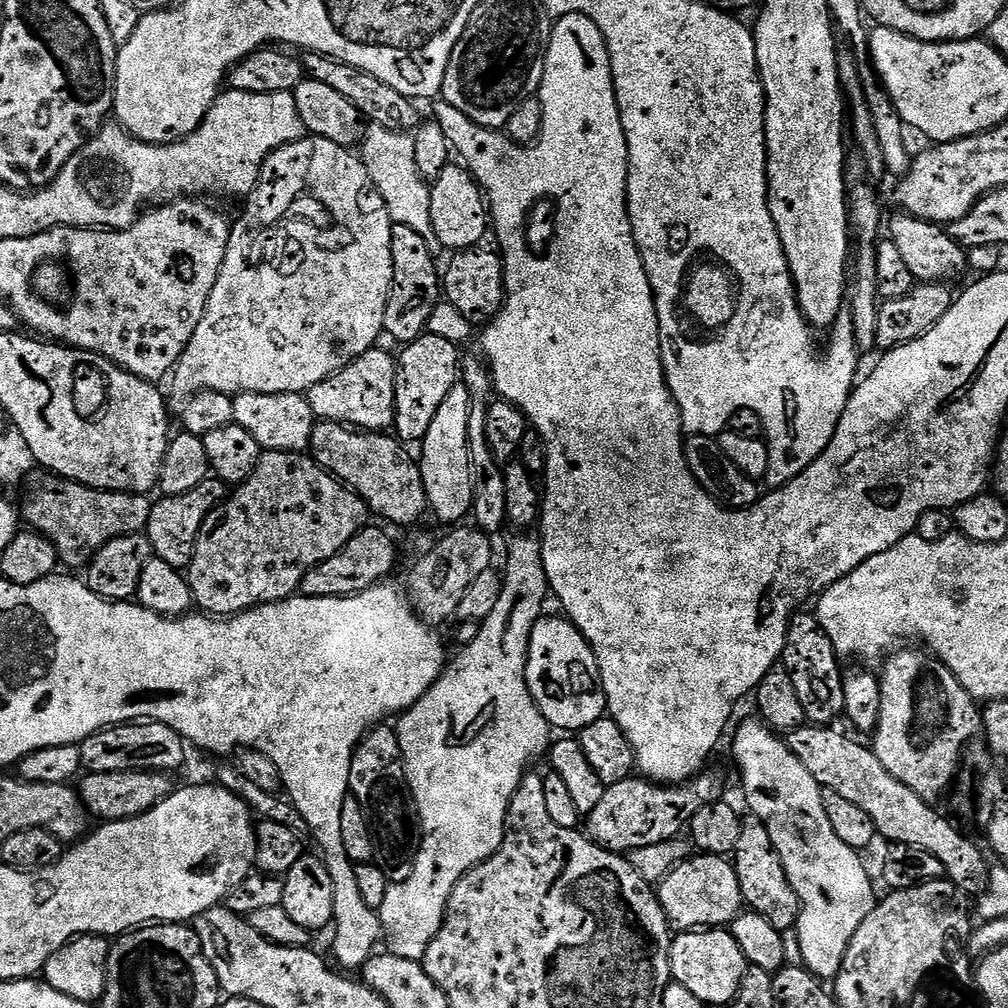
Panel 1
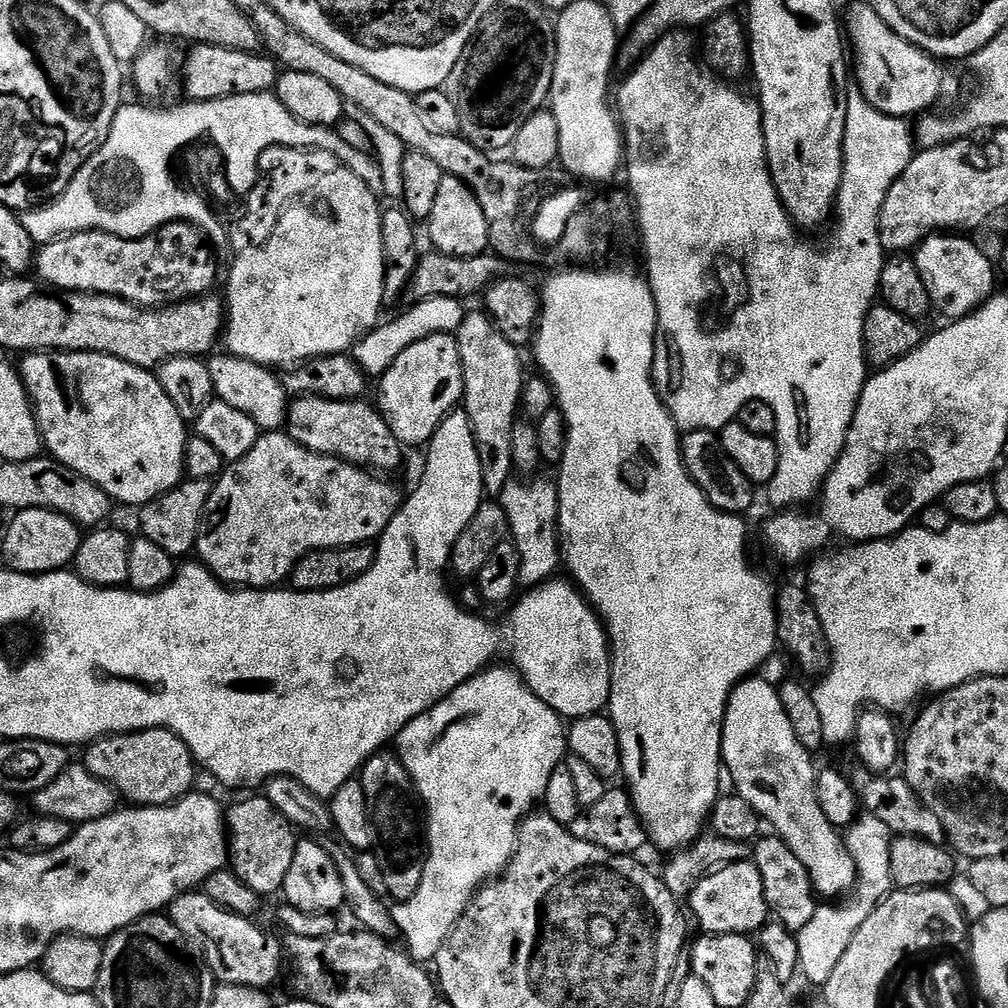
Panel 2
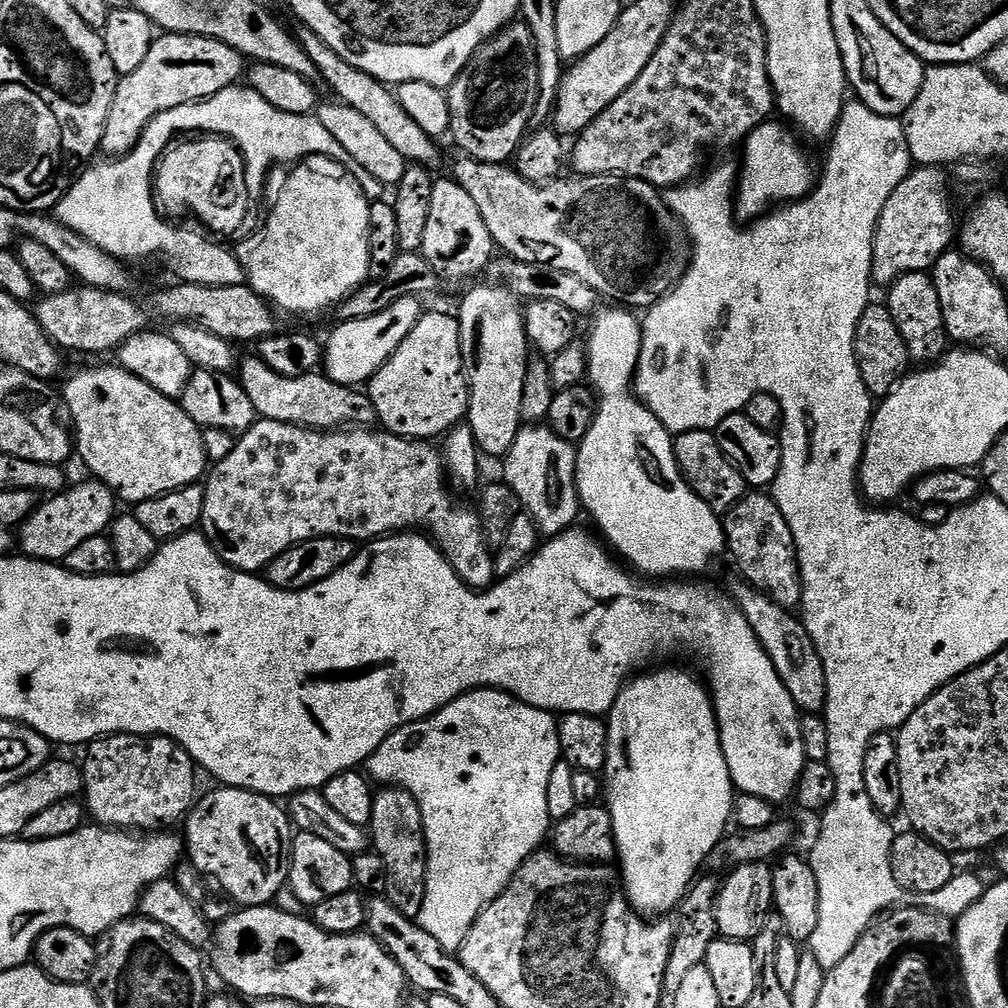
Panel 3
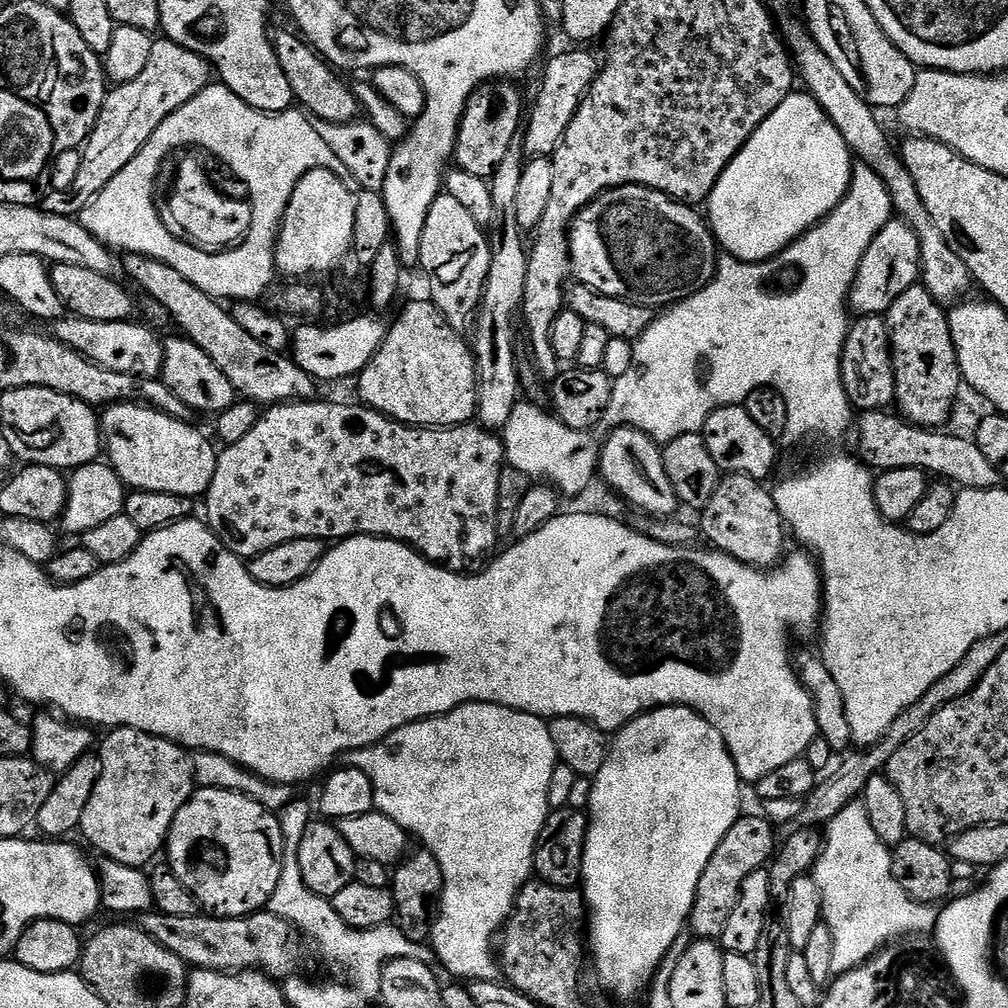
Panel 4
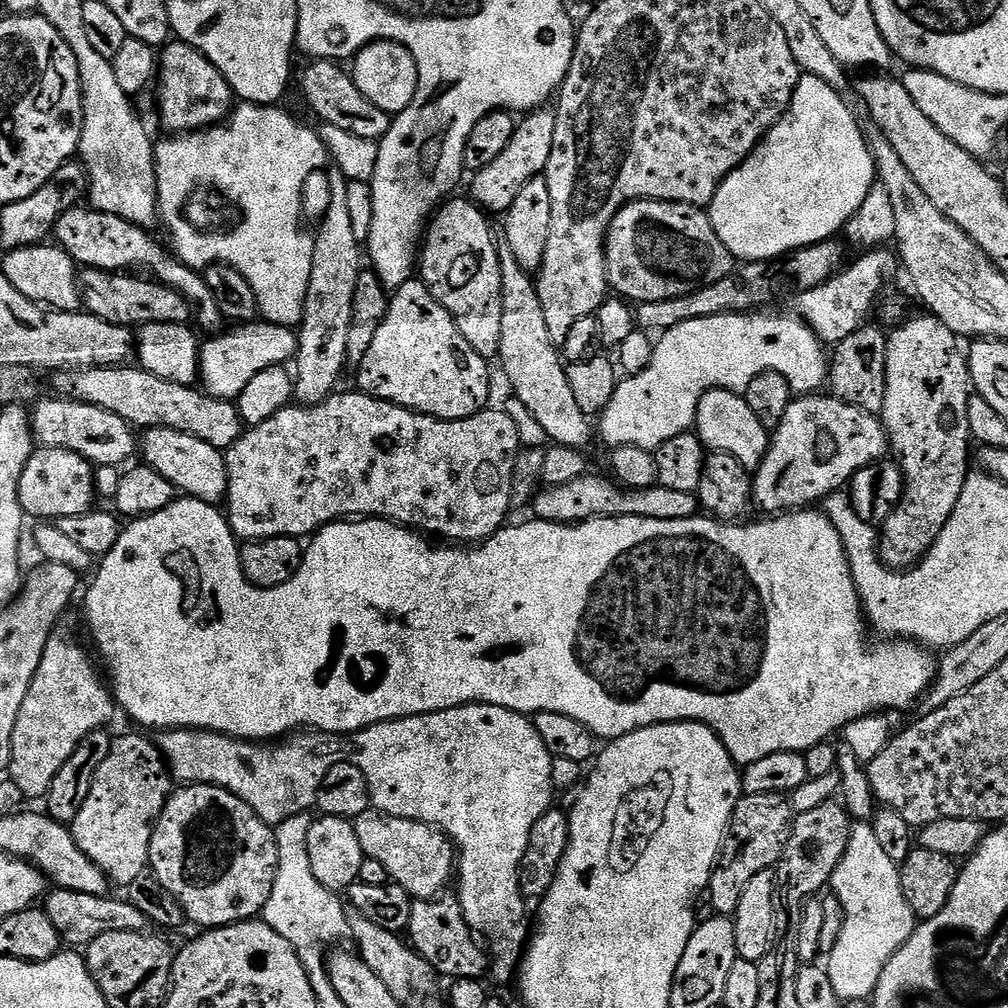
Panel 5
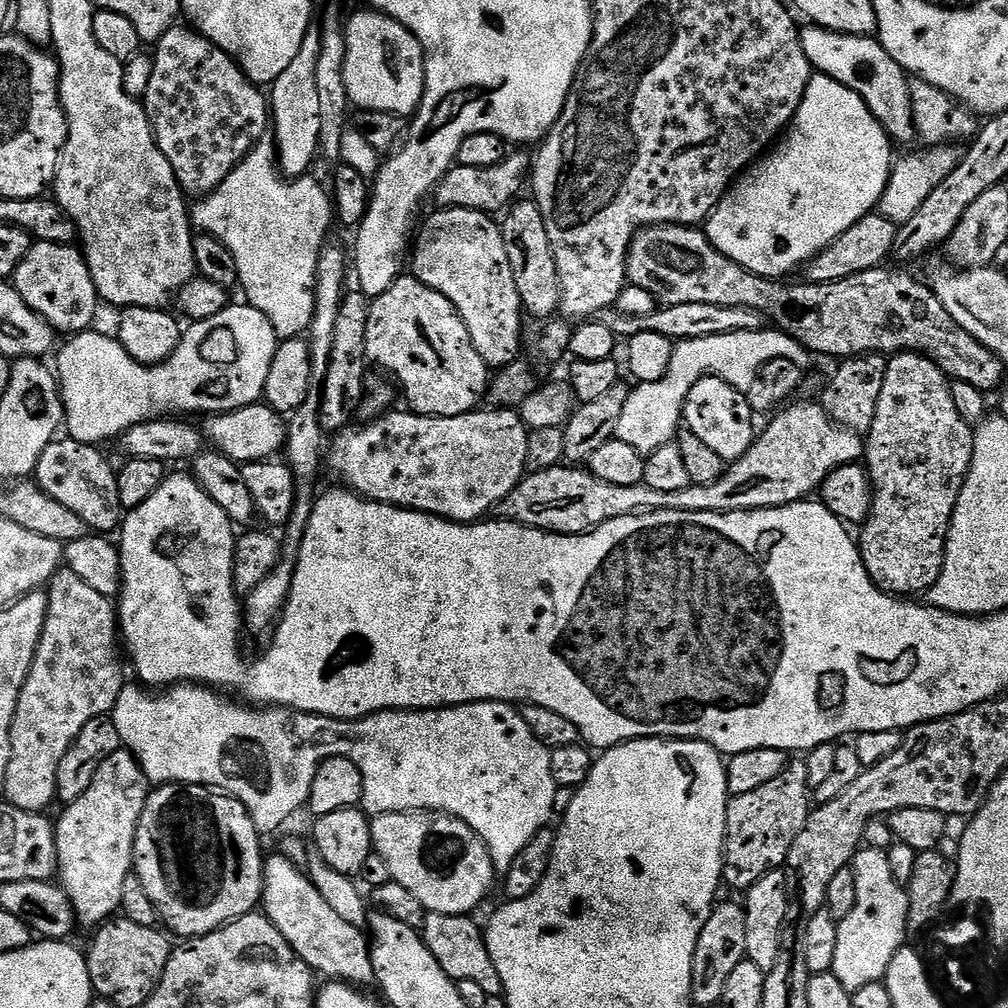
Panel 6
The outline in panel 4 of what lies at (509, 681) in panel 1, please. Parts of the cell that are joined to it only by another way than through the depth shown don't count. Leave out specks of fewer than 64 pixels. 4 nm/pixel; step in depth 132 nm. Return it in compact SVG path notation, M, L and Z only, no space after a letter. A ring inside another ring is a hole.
M518 402L514 410L510 410L510 422L506 422L502 430L507 467L522 470L522 474L526 474L533 481L547 482L565 497L580 496L584 491L587 493L588 480L597 479L598 476L598 444L591 440L591 435L581 434L566 427L551 411L543 412L544 410L541 405L531 402ZM469 702L451 708L441 716L425 716L423 720L414 720L411 724L403 724L391 734L372 744L368 748L357 748L351 753L351 767L362 770L366 778L370 778L370 786L374 786L375 811L388 816L405 832L421 840L423 847L434 854L438 866L442 870L444 885L438 897L438 915L433 919L430 929L430 948L440 959L440 964L460 982L475 982L478 980L496 980L501 975L502 969L498 963L494 945L501 935L502 929L508 922L508 915L516 904L516 896L525 884L529 883L533 875L532 855L536 852L536 843L544 823L548 821L548 787L550 774L554 774L558 757L554 750L554 740L550 738L547 723L539 716L531 716L528 712L519 712L501 704L477 704Z

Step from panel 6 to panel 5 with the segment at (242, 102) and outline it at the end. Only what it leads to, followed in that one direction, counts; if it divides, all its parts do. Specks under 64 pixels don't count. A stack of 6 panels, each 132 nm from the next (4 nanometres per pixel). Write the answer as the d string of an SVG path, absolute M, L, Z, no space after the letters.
M173 39L163 45L158 56L160 84L160 124L168 134L187 134L211 128L223 121L234 107L230 82L222 78L222 70L194 46Z

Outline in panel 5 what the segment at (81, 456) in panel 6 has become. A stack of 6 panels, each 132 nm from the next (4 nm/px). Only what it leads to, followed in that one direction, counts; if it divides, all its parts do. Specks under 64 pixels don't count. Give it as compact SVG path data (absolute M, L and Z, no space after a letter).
M37 447L26 462L18 482L18 498L25 517L31 518L33 516L36 522L55 522L62 518L81 516L93 511L95 504L92 503L98 500L95 476L94 466L86 458L82 458L70 450Z

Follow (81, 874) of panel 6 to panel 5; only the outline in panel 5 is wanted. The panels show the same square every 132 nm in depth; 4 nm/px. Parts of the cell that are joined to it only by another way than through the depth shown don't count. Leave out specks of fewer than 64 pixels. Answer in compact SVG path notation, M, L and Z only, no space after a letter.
M117 735L110 746L110 754L106 754L106 762L102 762L98 774L94 774L94 786L90 786L90 795L82 810L78 810L78 818L71 822L70 831L74 842L78 842L78 850L82 850L94 866L102 869L113 885L130 885L148 868L152 828L173 791L174 777L157 745L153 741L151 744L144 736Z

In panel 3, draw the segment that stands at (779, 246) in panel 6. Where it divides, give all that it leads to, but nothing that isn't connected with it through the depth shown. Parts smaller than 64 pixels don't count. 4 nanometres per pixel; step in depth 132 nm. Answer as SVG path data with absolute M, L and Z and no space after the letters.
M765 122L755 128L742 144L744 165L738 168L738 191L734 196L734 208L739 219L744 222L765 215L773 206L802 200L814 187L812 164L807 154L796 145L797 137L783 123L772 123Z

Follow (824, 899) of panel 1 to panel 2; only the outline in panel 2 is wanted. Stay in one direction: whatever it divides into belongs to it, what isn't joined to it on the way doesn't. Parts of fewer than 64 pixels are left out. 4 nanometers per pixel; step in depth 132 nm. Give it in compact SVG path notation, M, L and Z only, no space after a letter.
M745 678L737 684L730 694L727 706L724 707L724 729L722 730L722 746L720 755L726 776L732 779L735 795L746 798L752 809L760 815L761 821L768 824L773 833L794 852L794 858L802 862L812 879L813 889L824 898L840 898L855 885L856 872L849 858L847 849L842 843L841 833L830 822L826 822L826 814L822 814L822 806L818 806L816 793L817 765L812 765L813 753L807 752L798 742L798 734L794 734L794 726L790 726L790 718L786 718L786 710L782 710L782 698L777 685L760 678Z

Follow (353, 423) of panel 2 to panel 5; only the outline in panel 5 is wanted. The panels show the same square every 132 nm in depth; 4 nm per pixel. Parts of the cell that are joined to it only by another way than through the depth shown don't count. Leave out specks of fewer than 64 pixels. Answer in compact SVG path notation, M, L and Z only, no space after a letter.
M77 206L66 210L66 214L58 218L54 229L55 243L63 252L70 254L72 261L81 269L101 268L103 272L117 274L135 270L137 273L147 274L151 279L182 294L182 298L194 306L195 323L200 323L208 334L215 333L221 327L219 324L222 324L222 317L218 302L214 302L214 294L210 294L203 275L197 269L184 265L165 245L164 249L150 235L152 234L147 229L131 224L118 214L106 214L91 206Z

